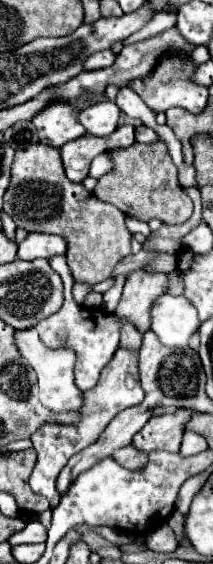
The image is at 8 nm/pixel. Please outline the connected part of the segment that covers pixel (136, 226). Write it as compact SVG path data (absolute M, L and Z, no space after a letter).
M127 217L127 219L125 219L125 223L127 223L127 229L129 229L131 233L141 233L141 235L145 235L145 237L149 237L149 233L151 233L149 225L147 225L147 223L143 223L143 221L139 221L139 219Z

